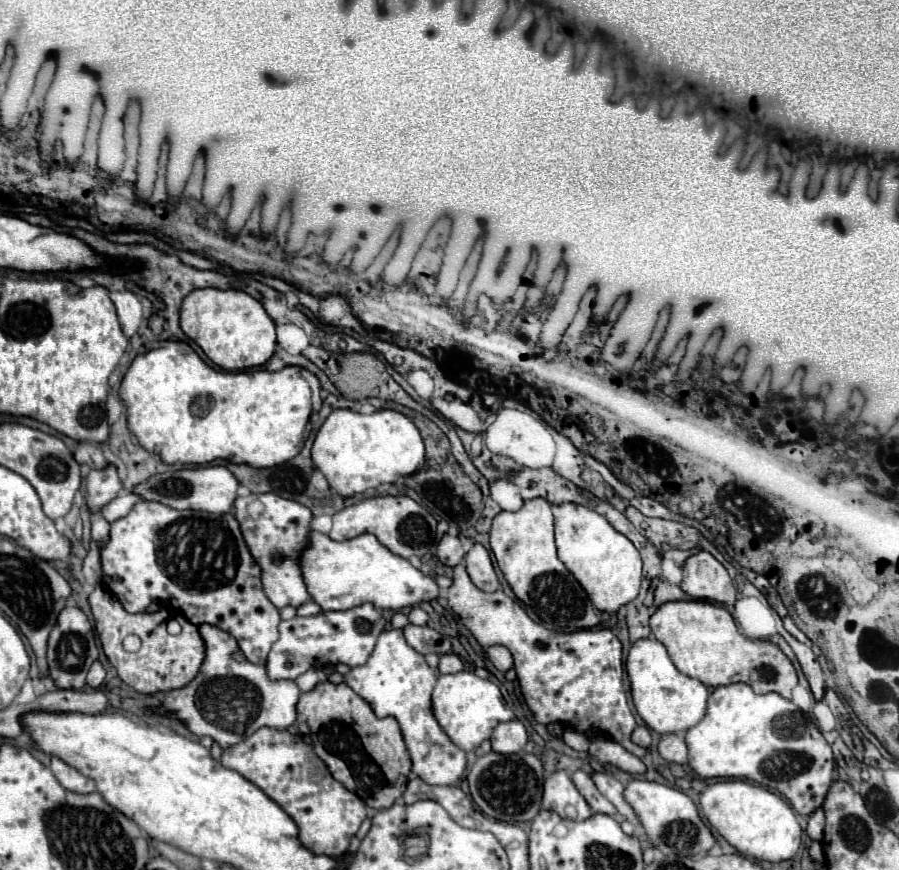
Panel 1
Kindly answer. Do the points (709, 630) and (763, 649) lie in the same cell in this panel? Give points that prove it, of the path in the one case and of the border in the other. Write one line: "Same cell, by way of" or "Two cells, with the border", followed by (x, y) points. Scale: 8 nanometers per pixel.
Same cell, by way of (731, 635), (738, 640)

